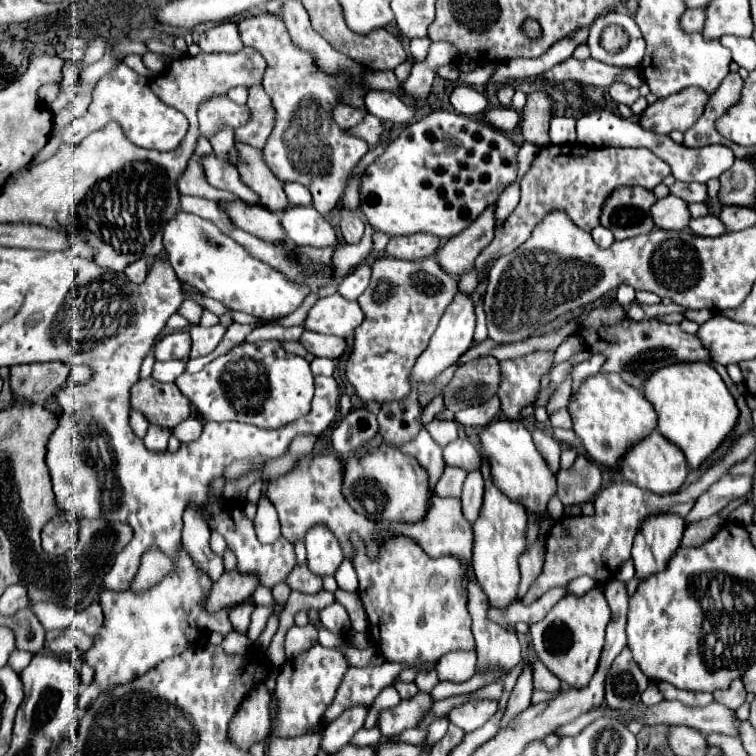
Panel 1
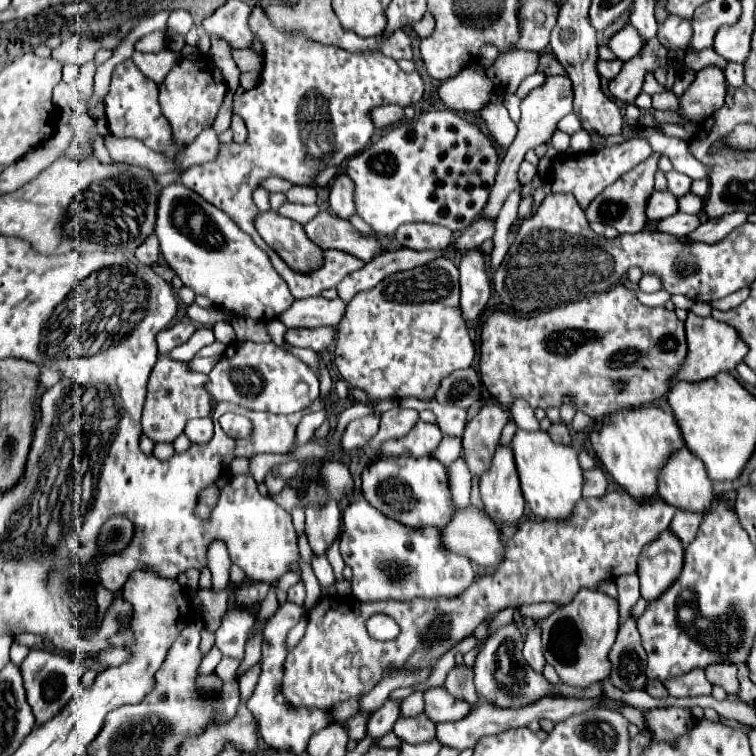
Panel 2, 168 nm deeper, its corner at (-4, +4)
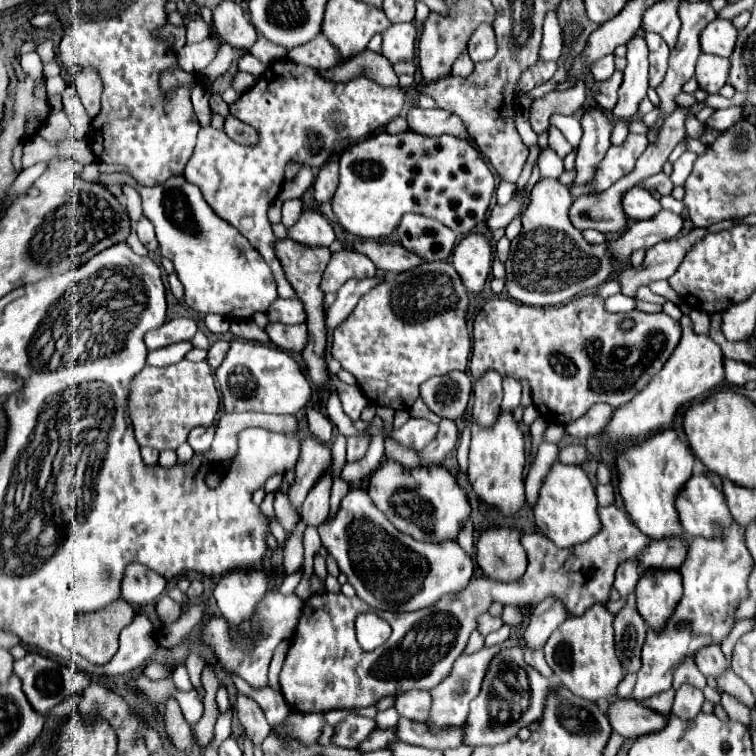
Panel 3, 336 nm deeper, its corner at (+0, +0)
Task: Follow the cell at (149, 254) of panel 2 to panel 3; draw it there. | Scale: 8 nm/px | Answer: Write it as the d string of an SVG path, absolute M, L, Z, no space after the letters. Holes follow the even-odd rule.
M140 217L136 231L138 231L138 239L146 245L148 251L156 251L158 249L158 239L154 235L154 225L146 217Z

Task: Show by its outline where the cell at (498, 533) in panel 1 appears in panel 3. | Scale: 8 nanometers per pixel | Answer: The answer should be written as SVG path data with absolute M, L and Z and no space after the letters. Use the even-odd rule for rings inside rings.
M500 409L498 419L492 427L480 427L472 421L472 445L468 455L468 477L476 495L500 509L504 515L516 513L526 503L524 495L524 463L526 463L526 443L520 425L514 421L512 411Z

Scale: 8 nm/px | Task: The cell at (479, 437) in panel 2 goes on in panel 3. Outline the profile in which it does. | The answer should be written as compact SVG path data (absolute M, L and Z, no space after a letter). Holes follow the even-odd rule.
M488 371L474 381L472 417L478 421L478 425L488 427L496 421L500 403L502 403L502 377L496 371Z

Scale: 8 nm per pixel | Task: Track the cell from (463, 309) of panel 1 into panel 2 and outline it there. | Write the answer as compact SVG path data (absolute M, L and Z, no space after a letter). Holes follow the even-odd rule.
M480 251L464 253L460 259L460 311L466 323L478 321L490 295L492 283L486 269L486 257Z

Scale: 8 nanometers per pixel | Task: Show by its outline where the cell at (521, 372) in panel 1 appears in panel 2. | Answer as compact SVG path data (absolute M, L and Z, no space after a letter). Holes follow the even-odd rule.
M616 285L614 289L606 291L606 293L596 293L588 299L582 299L582 301L574 301L574 303L568 303L568 305L560 305L556 309L550 309L546 313L538 313L534 317L518 317L518 315L512 315L512 313L506 313L506 311L496 311L492 313L484 327L482 327L482 353L480 353L480 377L482 377L482 383L486 385L486 389L490 391L490 395L504 407L510 411L512 403L518 401L518 399L524 399L528 405L532 407L558 407L562 397L564 395L574 395L576 397L576 405L580 411L584 411L586 415L590 415L592 419L594 417L600 417L600 415L606 415L608 411L616 411L616 409L622 409L622 407L638 407L638 405L646 405L646 403L652 403L652 401L658 401L662 399L668 391L670 391L670 381L672 377L676 377L676 373L682 369L682 363L686 359L686 353L688 353L688 347L686 347L686 331L684 331L684 323L676 317L674 311L668 311L666 307L646 307L642 305L636 297L634 297L634 291L624 287L624 285Z

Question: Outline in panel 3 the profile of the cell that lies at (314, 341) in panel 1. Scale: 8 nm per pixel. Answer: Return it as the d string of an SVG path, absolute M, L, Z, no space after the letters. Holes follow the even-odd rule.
M268 323L266 333L270 341L284 351L302 351L308 341L306 325L284 325L284 323Z

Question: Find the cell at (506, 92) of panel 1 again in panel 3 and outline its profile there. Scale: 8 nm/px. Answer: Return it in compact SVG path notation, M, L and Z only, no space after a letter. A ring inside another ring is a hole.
M548 11L544 19L544 41L540 47L540 59L556 61L562 51L562 27L556 11Z

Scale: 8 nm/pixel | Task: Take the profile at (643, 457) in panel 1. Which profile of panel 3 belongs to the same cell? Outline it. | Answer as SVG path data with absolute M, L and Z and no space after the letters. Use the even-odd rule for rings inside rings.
M702 473L692 475L692 481L676 499L676 507L686 533L692 537L720 537L720 531L734 523L722 491Z

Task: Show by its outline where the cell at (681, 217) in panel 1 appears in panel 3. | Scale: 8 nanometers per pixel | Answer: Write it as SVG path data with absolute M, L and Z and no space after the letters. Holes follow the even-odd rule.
M634 187L634 189L624 193L622 209L624 209L628 219L634 219L634 221L648 219L648 217L654 217L660 211L660 201L656 201L650 195L650 191Z

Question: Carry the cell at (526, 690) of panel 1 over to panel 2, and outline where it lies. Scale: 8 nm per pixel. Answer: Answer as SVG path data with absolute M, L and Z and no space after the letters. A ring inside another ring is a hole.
M530 627L526 633L526 643L524 643L524 659L528 661L528 665L536 671L542 673L544 669L544 657L542 657L542 649L540 649L540 631L536 627Z

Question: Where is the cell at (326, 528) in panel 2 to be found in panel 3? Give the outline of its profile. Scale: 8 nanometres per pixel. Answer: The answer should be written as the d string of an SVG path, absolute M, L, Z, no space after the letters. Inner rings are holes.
M326 471L316 485L310 489L304 505L300 507L300 515L306 525L320 525L330 513L330 487L332 487L332 473Z

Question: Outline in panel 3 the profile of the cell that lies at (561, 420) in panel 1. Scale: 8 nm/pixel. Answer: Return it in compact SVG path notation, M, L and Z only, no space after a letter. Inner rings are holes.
M598 403L594 405L584 417L572 421L566 425L566 433L572 435L572 437L578 437L578 439L586 439L586 437L594 437L598 435L604 425L610 421L610 415L612 415L612 407L606 405L606 403Z

